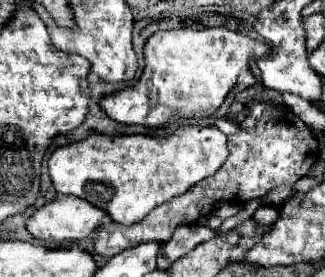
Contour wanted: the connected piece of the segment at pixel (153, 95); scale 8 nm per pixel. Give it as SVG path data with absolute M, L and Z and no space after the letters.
M227 27L157 31L145 45L145 71L135 87L101 99L101 109L125 125L167 127L211 117L235 87L237 77L249 69L251 57L271 53L267 43L249 39Z

